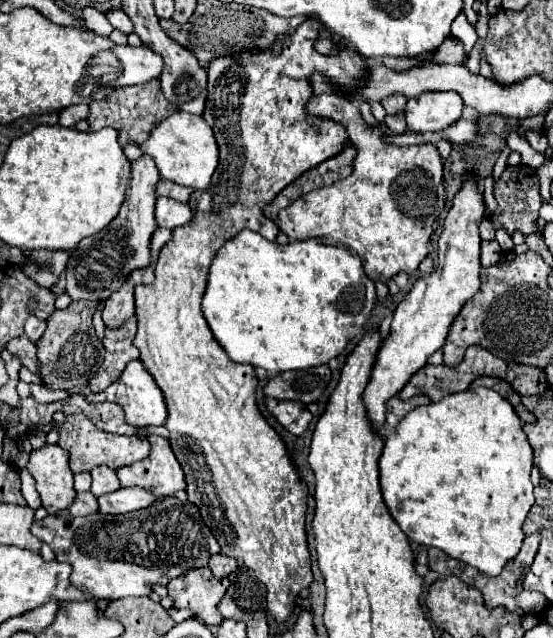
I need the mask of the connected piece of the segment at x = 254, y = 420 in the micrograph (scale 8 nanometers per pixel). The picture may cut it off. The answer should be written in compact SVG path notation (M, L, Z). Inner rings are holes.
M308 17L294 29L294 33L274 39L274 47L270 47L270 51L244 51L208 63L208 101L202 117L212 127L218 143L218 167L212 175L210 187L202 193L192 193L188 201L194 211L190 223L174 229L172 239L160 249L158 263L154 267L156 279L150 285L136 287L138 333L134 345L140 351L140 361L156 379L166 397L166 427L170 431L172 451L186 477L188 501L200 509L206 527L210 527L218 539L222 553L242 559L242 563L252 569L260 581L264 581L268 591L268 613L276 621L286 621L290 617L294 599L312 583L310 553L304 533L306 485L300 481L282 439L258 411L254 395L258 379L254 375L254 367L234 363L226 357L226 351L222 351L222 347L214 341L212 331L202 317L200 301L206 289L208 267L218 249L242 229L252 229L264 235L268 241L274 241L278 227L274 221L264 217L262 209L298 175L338 155L348 143L344 125L332 119L306 115L306 103L314 91L304 91L304 85L312 89L310 77L320 73L326 75L334 87L354 91L366 83L368 63L340 39L334 39L334 43L338 43L338 53L334 55L320 55L314 51L320 29L320 21Z

